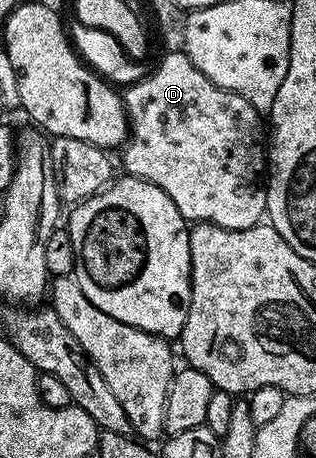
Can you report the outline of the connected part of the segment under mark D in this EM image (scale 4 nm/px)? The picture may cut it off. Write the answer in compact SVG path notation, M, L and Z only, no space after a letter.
M185 51L166 52L163 60L159 62L158 69L151 76L143 75L141 78L129 85L124 92L124 103L126 105L126 119L130 121L130 131L126 138L126 143L120 149L122 155L122 164L127 173L141 180L152 182L176 202L176 210L180 210L182 217L188 222L197 222L199 224L215 224L228 230L244 230L259 223L266 216L266 185L268 183L268 152L264 145L267 143L268 136L264 131L264 116L240 94L224 90L216 86L210 79L204 75L198 67L186 57Z

